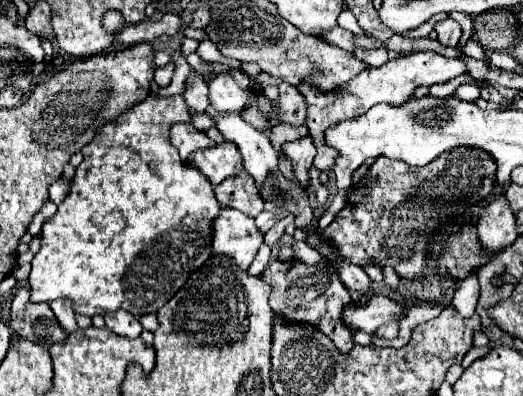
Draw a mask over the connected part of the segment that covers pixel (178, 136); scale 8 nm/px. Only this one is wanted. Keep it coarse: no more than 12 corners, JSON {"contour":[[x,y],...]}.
{"contour":[[187,123],[171,127],[171,143],[187,163],[189,153],[213,145]]}

